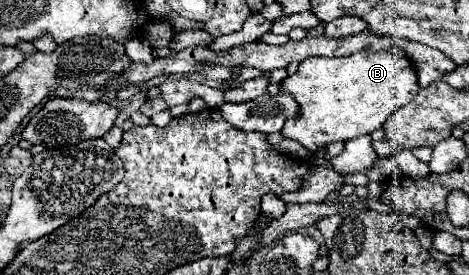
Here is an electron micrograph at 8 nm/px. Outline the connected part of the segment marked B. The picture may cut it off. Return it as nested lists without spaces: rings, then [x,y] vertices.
[[[398,48],[387,49],[387,51],[363,49],[359,53],[353,53],[347,57],[337,57],[337,59],[333,59],[333,57],[309,57],[309,59],[301,61],[297,73],[287,77],[281,85],[283,85],[283,91],[291,93],[301,107],[301,115],[297,119],[289,119],[285,123],[283,135],[299,141],[309,151],[317,151],[323,145],[329,145],[333,141],[349,141],[351,137],[373,133],[399,107],[407,105],[419,91],[414,67],[407,60],[404,52]]]

